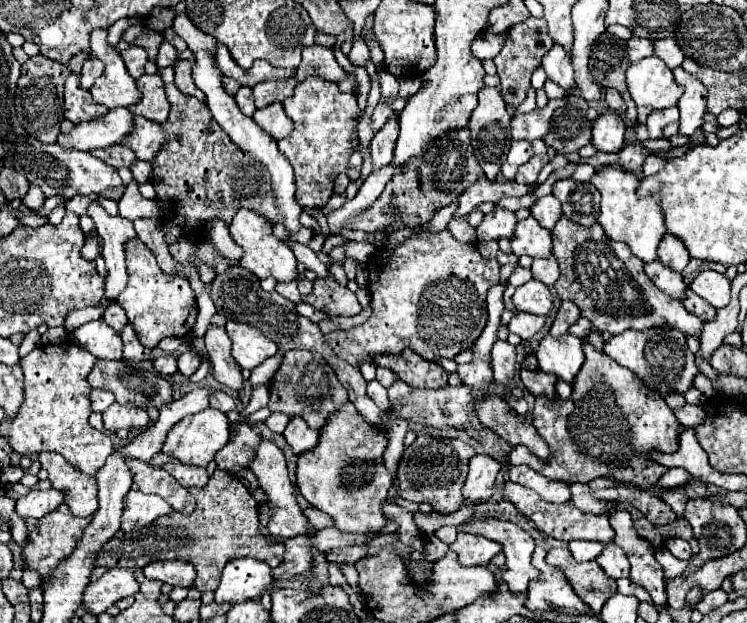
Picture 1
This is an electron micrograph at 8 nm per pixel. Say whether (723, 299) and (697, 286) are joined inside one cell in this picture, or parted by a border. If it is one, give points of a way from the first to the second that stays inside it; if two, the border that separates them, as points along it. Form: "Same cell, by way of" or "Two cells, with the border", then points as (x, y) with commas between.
Same cell, by way of (710, 291)

